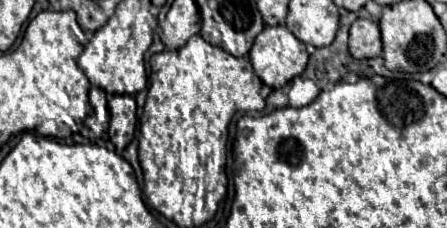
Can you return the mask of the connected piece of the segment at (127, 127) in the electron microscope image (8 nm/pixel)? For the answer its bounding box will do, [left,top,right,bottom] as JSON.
[109,95,137,153]

